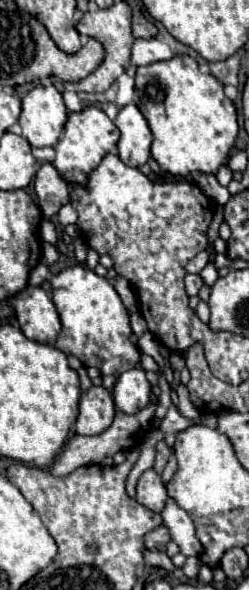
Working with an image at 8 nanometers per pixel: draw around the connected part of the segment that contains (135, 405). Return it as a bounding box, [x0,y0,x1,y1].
[113,367,151,413]

